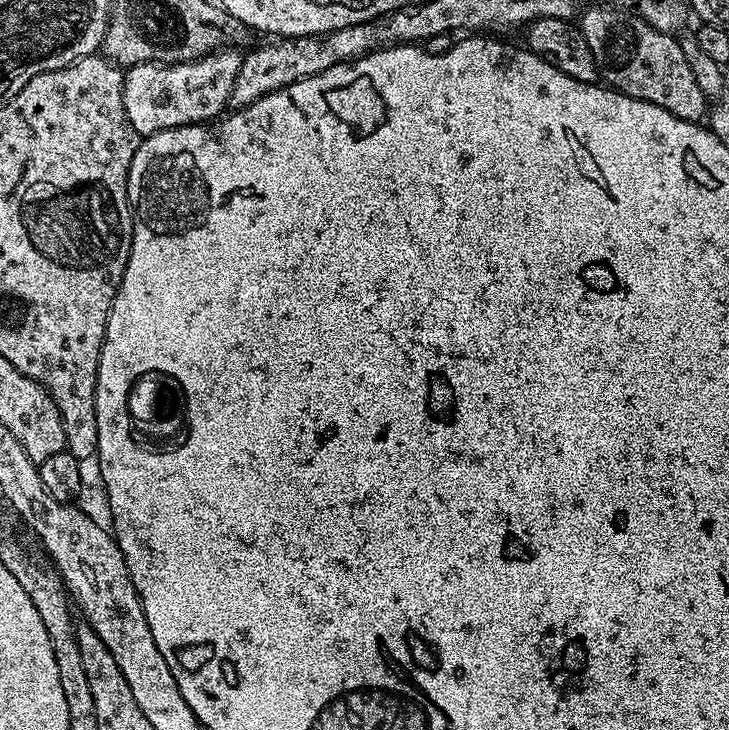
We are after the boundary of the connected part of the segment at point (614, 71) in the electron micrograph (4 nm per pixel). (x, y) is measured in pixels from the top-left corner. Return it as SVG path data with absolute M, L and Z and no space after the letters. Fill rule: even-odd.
M605 6L588 8L583 12L584 9L578 16L578 31L583 34L596 63L596 71L605 85L624 92L630 98L662 106L662 110L670 110L670 114L683 120L700 122L705 119L706 97L698 88L675 35L654 30L654 26L628 10Z

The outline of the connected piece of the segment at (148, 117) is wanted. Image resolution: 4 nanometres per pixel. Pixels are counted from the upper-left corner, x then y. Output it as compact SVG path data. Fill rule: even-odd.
M225 46L213 55L190 62L135 64L127 69L122 98L126 118L130 118L138 135L143 138L178 126L215 121L229 107L230 90L234 90L234 80L244 61L244 56L236 52L235 47Z

